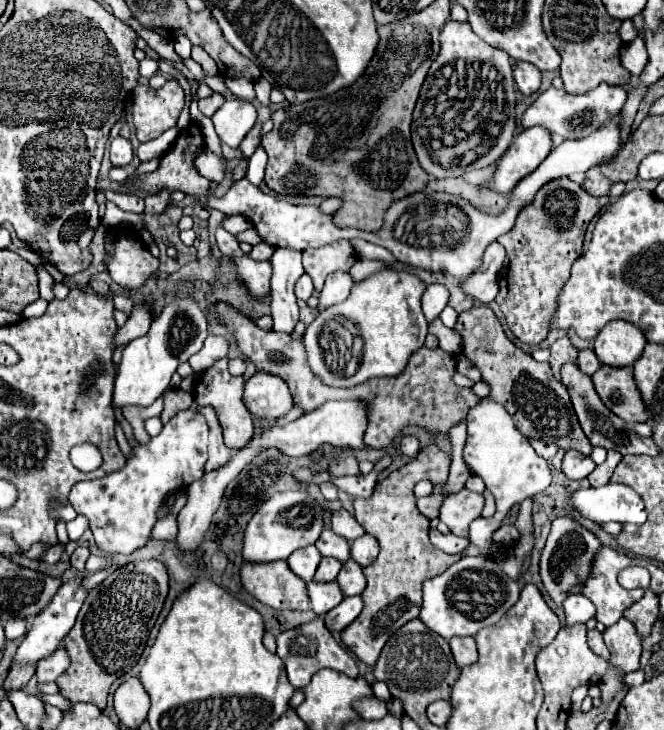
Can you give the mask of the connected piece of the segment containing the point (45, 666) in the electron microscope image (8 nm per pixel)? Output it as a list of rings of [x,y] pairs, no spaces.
[[[60,645],[52,655],[48,655],[46,659],[40,659],[38,669],[36,669],[36,677],[38,681],[56,681],[56,677],[60,673],[64,673],[70,665],[70,657],[64,651],[64,647]]]

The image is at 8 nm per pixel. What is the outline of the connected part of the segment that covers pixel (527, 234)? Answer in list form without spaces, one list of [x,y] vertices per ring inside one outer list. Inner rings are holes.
[[[556,179],[546,183],[536,193],[536,199],[520,211],[516,225],[498,237],[498,243],[504,245],[506,259],[500,273],[505,279],[504,287],[496,301],[506,315],[510,331],[522,343],[538,345],[546,339],[550,319],[556,311],[556,299],[570,277],[574,261],[580,257],[586,227],[598,211],[598,197],[588,195],[568,179]]]

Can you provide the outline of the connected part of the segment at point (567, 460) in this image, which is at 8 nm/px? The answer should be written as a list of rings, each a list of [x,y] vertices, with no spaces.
[[[568,449],[562,459],[562,473],[568,479],[584,479],[594,471],[594,461],[576,449]]]

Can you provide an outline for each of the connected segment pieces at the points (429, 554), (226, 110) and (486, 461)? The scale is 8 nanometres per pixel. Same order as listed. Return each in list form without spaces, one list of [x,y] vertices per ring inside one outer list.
[[[430,445],[430,447],[424,447],[412,461],[408,461],[406,465],[402,465],[400,469],[392,471],[386,479],[378,481],[376,487],[374,487],[374,493],[364,499],[354,499],[354,517],[362,523],[364,531],[374,535],[380,543],[380,553],[378,553],[378,559],[374,563],[370,563],[368,567],[364,567],[364,575],[366,575],[366,589],[362,591],[362,601],[364,601],[364,609],[362,613],[358,615],[358,619],[348,625],[340,637],[344,641],[344,645],[366,665],[374,667],[382,647],[386,645],[386,641],[390,639],[390,635],[394,635],[404,623],[416,619],[420,615],[420,607],[422,607],[422,583],[430,577],[436,577],[440,573],[444,573],[452,563],[456,563],[462,555],[448,555],[440,549],[436,549],[430,539],[428,539],[428,527],[430,527],[430,521],[416,509],[416,499],[414,499],[414,485],[422,479],[430,481],[432,485],[444,485],[446,479],[448,479],[448,469],[450,469],[450,463],[452,463],[452,455],[442,451],[440,447],[436,445]]]
[[[230,99],[212,115],[212,123],[220,141],[232,149],[238,149],[240,141],[256,123],[256,109],[250,101]]]
[[[488,397],[480,399],[480,403],[472,407],[468,413],[468,439],[464,445],[464,463],[474,475],[478,475],[486,483],[486,489],[494,495],[494,517],[498,521],[502,521],[510,513],[510,509],[522,503],[526,497],[542,493],[552,481],[548,463],[532,449],[530,441],[516,429],[508,411]]]

